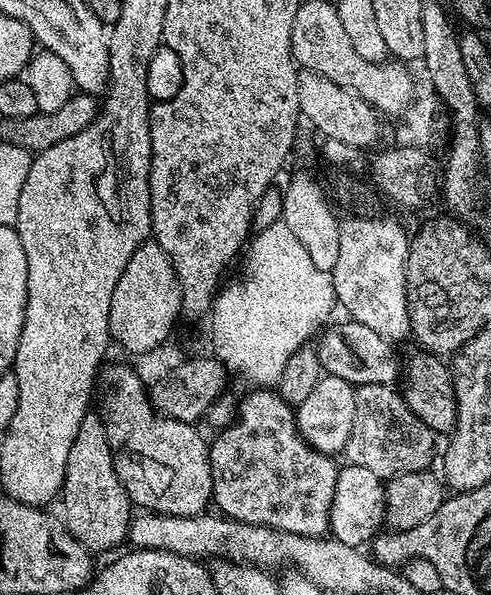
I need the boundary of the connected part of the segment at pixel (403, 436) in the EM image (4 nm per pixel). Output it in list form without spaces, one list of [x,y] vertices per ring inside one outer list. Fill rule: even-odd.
[[[365,384],[355,387],[357,412],[353,412],[353,432],[345,458],[352,466],[369,468],[378,478],[390,480],[398,474],[426,470],[432,464],[437,435],[407,407],[402,393],[390,386]]]

